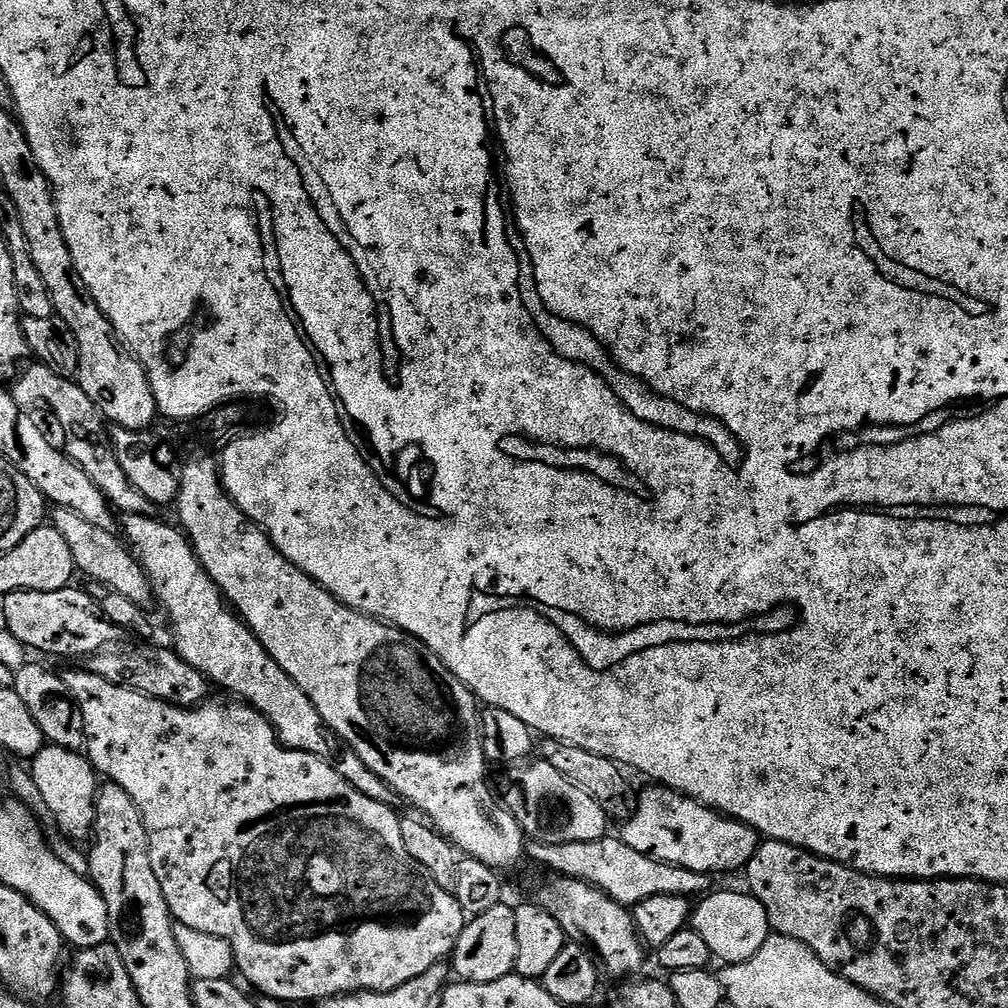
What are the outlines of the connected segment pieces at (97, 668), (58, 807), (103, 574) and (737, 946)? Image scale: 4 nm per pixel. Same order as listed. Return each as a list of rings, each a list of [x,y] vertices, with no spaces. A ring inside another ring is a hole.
[[[139,646],[133,652],[112,652],[116,650],[105,650],[87,657],[87,671],[98,674],[106,678],[106,682],[114,682],[123,688],[133,688],[136,692],[141,692],[143,696],[149,696],[155,700],[165,700],[167,704],[173,704],[179,708],[195,708],[207,701],[210,681],[204,673],[194,670],[194,666],[187,664],[180,655],[171,647],[157,648],[155,646]]]
[[[46,746],[30,762],[30,771],[34,778],[34,786],[38,786],[38,794],[42,794],[42,802],[46,802],[48,816],[56,819],[56,824],[72,840],[87,841],[92,834],[92,815],[96,809],[98,791],[98,773],[88,761],[87,755],[71,752],[65,748]]]
[[[53,507],[50,512],[50,524],[62,534],[66,546],[70,546],[70,554],[74,558],[77,569],[89,576],[89,581],[101,584],[109,592],[123,594],[130,602],[141,606],[153,603],[152,583],[144,573],[139,560],[122,543],[121,537],[113,531],[102,530],[102,526],[93,526],[86,522],[82,514],[74,514],[74,510]],[[117,536],[117,537],[116,537]],[[121,544],[121,545],[120,545]]]
[[[744,890],[714,892],[705,895],[697,908],[695,905],[690,916],[690,927],[698,934],[702,934],[702,939],[706,941],[706,946],[710,946],[713,957],[717,961],[724,960],[720,962],[725,965],[746,962],[754,958],[754,954],[762,950],[762,942],[766,942],[766,938],[770,935],[766,910],[762,902],[758,902],[758,898],[754,898]]]

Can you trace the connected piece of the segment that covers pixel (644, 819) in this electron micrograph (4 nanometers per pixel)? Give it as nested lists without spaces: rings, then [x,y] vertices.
[[[648,786],[640,797],[635,797],[634,807],[630,815],[623,821],[622,838],[630,850],[638,850],[638,854],[652,856],[674,866],[682,866],[686,870],[694,870],[705,874],[712,872],[736,872],[747,869],[750,858],[760,849],[762,837],[749,824],[733,820],[731,816],[723,815],[715,808],[707,808],[691,796],[684,796],[672,788],[663,786]]]

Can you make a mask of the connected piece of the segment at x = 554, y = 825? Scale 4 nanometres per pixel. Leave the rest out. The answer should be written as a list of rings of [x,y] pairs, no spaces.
[[[542,758],[533,759],[528,766],[520,776],[524,808],[515,809],[514,815],[529,841],[569,844],[594,842],[604,837],[609,831],[610,817],[602,810],[602,806],[598,806],[598,802],[594,802],[594,798],[590,798],[590,794],[586,794],[586,790],[578,790],[574,782],[562,778],[562,774],[558,774],[558,770],[554,770],[554,766]]]

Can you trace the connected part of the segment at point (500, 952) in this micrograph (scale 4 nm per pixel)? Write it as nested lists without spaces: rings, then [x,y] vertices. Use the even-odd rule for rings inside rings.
[[[508,902],[494,906],[494,910],[486,910],[486,914],[471,917],[465,923],[462,934],[456,943],[456,949],[450,957],[450,968],[456,972],[466,984],[485,984],[498,982],[498,978],[513,975],[518,958],[518,938],[514,934],[515,907]]]

